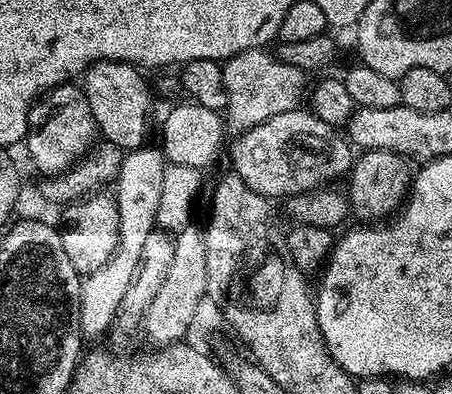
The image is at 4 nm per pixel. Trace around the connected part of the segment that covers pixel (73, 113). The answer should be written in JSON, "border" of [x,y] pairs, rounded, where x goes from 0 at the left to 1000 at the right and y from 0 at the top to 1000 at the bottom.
{"border":[[[170,211],[124,216],[73,269],[64,284],[64,332],[51,360],[64,376],[64,398],[91,444],[137,439],[186,398],[217,355],[215,315],[201,292],[181,218]]]}

